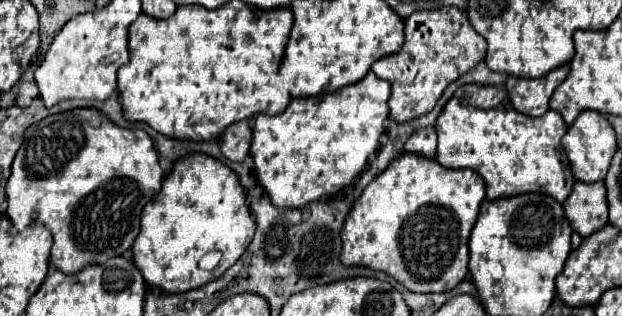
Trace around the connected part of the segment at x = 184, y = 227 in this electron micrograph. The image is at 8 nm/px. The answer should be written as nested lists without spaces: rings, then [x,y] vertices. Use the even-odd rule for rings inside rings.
[[[190,154],[174,162],[160,194],[144,206],[132,258],[148,284],[164,292],[184,292],[220,278],[242,256],[254,232],[256,222],[236,172],[214,156]],[[210,250],[222,250],[224,256],[214,270],[202,270],[198,262]]]

